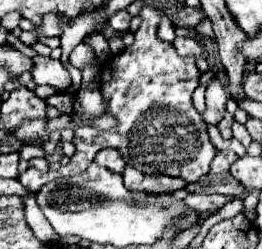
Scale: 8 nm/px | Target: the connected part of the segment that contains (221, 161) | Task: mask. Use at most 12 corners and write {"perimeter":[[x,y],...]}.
{"perimeter":[[219,151],[205,183],[187,185],[189,193],[243,195],[243,185],[229,173],[237,159]]}

